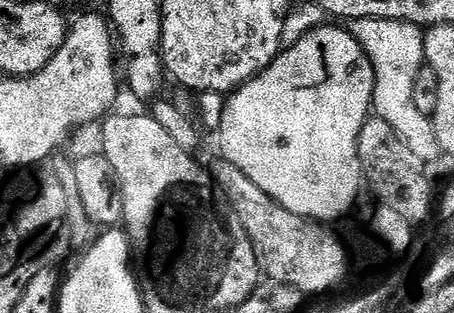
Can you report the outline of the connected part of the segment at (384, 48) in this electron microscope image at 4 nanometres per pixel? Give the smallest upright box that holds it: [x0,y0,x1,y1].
[350,17,437,157]

